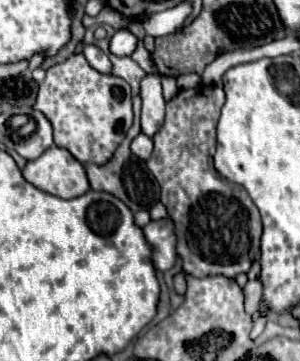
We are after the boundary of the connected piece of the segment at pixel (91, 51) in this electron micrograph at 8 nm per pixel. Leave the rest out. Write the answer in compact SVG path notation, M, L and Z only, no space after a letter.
M86 45L84 47L84 57L88 59L88 63L100 71L100 73L112 73L112 63L108 59L106 53L102 53L96 45Z

